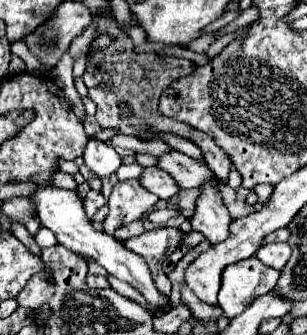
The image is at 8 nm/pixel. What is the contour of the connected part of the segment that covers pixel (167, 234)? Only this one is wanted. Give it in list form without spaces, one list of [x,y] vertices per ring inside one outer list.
[[[170,227],[146,231],[134,239],[124,241],[126,249],[130,249],[132,253],[138,253],[146,259],[150,273],[154,277],[154,285],[156,285],[158,293],[162,293],[164,297],[170,297],[172,285],[170,285],[170,279],[166,277],[166,273],[162,273],[162,263],[180,243],[182,243],[182,229],[170,229]]]

